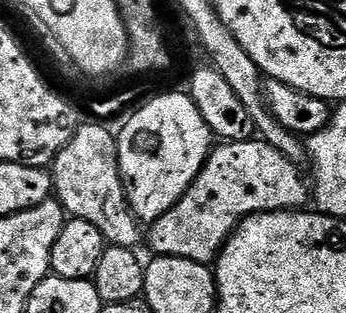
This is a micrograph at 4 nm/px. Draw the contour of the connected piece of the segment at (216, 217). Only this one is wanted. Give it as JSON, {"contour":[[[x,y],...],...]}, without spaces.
{"contour":[[[262,139],[216,144],[207,157],[203,170],[196,175],[195,182],[187,188],[185,195],[172,209],[165,211],[165,215],[150,222],[149,232],[145,237],[146,244],[151,244],[150,252],[211,265],[218,258],[219,252],[223,250],[236,227],[245,218],[252,217],[254,213],[275,213],[279,209],[295,211],[306,206],[303,204],[307,201],[307,185],[295,165],[298,164],[292,158],[277,151],[277,147]]]}

